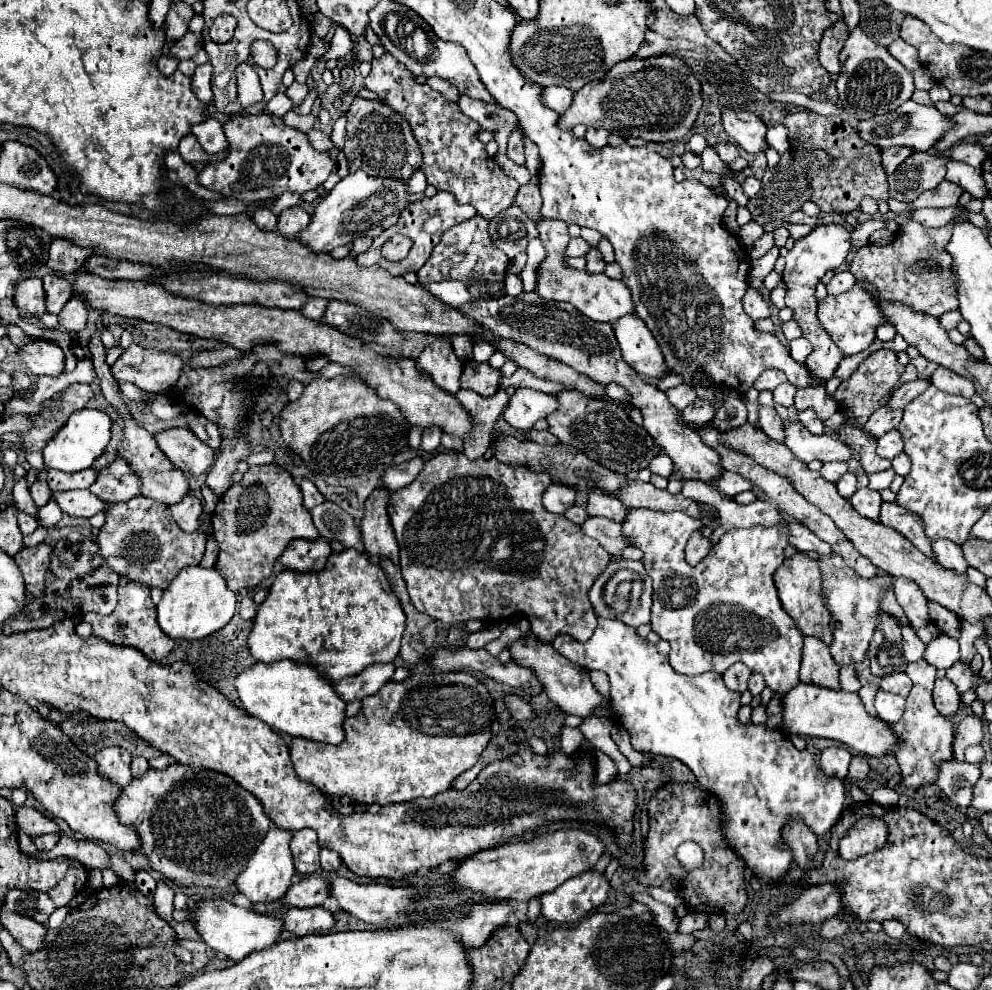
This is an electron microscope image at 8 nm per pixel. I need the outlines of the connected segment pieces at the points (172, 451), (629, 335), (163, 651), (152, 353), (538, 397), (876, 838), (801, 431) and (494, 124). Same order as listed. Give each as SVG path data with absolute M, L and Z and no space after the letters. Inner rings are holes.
M188 428L164 430L156 434L156 442L168 460L182 472L200 476L208 472L214 462L214 450L198 440Z
M636 314L616 320L614 332L622 348L624 360L638 374L646 378L664 378L666 374L670 374L670 368L664 362L664 354L658 342Z
M128 582L126 586L118 586L118 596L120 596L118 606L110 616L84 614L84 620L92 624L94 636L104 638L118 646L134 646L154 662L160 662L162 658L166 658L174 646L174 640L168 638L156 622L156 606L150 600L150 588L138 582Z
M132 344L112 364L112 376L116 382L132 382L146 392L164 392L176 384L180 368L180 356Z
M518 388L504 410L504 420L516 430L530 430L536 420L546 418L556 410L556 396L536 392L530 388Z
M864 816L844 834L839 842L840 857L853 860L880 850L888 840L888 826L884 820L874 816Z
M784 420L784 432L786 432L784 444L804 464L812 460L820 460L820 462L850 460L850 448L844 446L834 436L810 434L800 422L790 422L790 420Z
M460 96L458 106L468 118L476 120L480 128L496 132L496 142L500 146L498 154L504 154L508 132L512 132L512 128L518 126L516 116L512 116L512 112L508 112L506 108L500 108L498 104L484 104L482 100L476 100L470 96Z

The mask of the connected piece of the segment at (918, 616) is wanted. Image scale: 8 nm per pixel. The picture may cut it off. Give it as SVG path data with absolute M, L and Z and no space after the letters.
M894 578L894 594L896 594L896 600L902 606L902 610L908 616L908 620L910 620L910 624L912 624L914 630L926 628L930 624L928 600L916 588L916 584L912 584L910 580Z

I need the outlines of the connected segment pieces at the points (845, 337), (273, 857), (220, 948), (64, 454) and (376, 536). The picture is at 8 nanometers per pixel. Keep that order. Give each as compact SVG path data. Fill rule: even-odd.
M854 284L844 294L826 296L818 304L818 320L820 320L820 324L824 324L828 334L834 334L832 336L834 344L838 344L838 348L844 356L852 356L852 354L866 350L872 344L872 340L876 338L876 334L874 334L876 326L886 322L878 310L878 304L874 302L874 296L870 292L866 292L864 288L860 288L858 284Z
M272 826L264 842L256 848L252 858L248 860L246 870L236 878L238 890L246 898L250 898L250 902L276 902L280 896L284 896L284 892L292 884L292 876L296 874L296 868L290 852L290 840L292 840L292 832Z
M202 900L186 910L174 910L173 918L176 922L184 922L188 914L194 914L196 918L196 930L200 932L202 940L218 954L232 962L244 960L248 954L254 950L264 950L276 944L282 938L284 932L284 920L282 918L272 918L268 914L258 914L254 910L244 910L240 906L234 906L232 902L226 900Z
M84 408L80 412L74 412L68 418L66 426L44 446L42 454L44 454L46 468L56 468L56 470L62 470L68 474L90 468L94 464L94 460L104 454L104 450L110 442L110 426L112 426L112 418L102 410Z
M380 484L372 492L372 496L368 496L360 530L362 530L362 540L366 544L368 554L388 556L390 560L398 560L398 542L388 518L390 494L392 492L384 484Z

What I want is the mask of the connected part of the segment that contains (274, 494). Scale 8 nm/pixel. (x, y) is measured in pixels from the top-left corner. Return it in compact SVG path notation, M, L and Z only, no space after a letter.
M272 462L264 466L250 466L242 482L236 482L218 502L212 514L212 536L218 540L220 554L216 570L224 576L232 592L256 588L270 578L274 562L286 550L290 540L316 540L320 534L312 524L310 512L302 504L302 492L292 474Z

